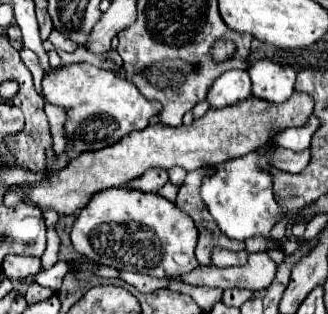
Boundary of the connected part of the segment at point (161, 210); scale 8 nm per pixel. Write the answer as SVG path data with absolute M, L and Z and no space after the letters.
M114 186L96 192L88 204L80 210L74 226L72 226L72 244L78 254L82 254L88 260L102 262L104 266L118 268L118 270L136 270L142 274L152 274L158 278L164 276L180 276L198 266L194 258L194 248L198 240L198 230L192 222L192 218L182 212L176 204L170 200L154 194L154 192L142 192L142 190L128 190L124 186Z

